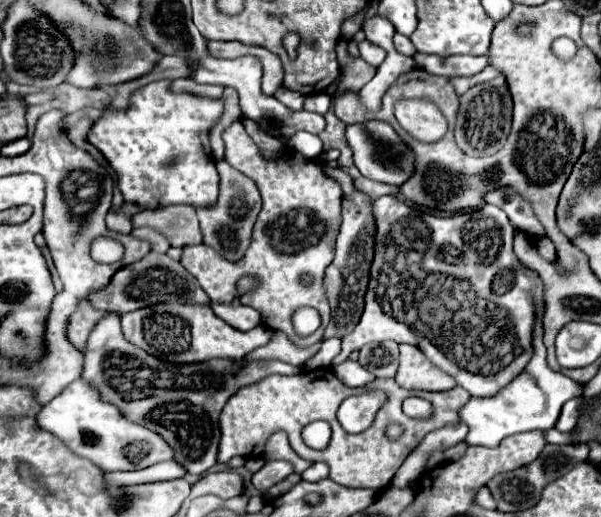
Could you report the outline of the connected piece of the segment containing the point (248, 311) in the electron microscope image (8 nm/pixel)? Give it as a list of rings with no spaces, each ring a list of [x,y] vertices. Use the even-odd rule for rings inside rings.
[[[234,299],[232,303],[210,303],[212,311],[224,319],[228,325],[234,325],[236,329],[242,329],[242,331],[248,331],[248,329],[254,329],[256,325],[260,325],[260,313],[252,307],[246,307],[242,305],[238,299]]]

